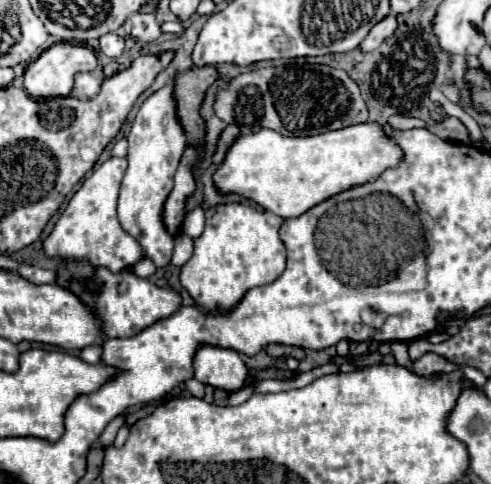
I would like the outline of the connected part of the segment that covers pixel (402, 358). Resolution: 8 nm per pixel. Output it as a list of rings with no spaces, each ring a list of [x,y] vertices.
[[[393,341],[393,343],[391,343],[391,353],[393,353],[395,361],[397,361],[401,367],[411,369],[411,359],[409,359],[409,355],[407,355],[407,343]]]

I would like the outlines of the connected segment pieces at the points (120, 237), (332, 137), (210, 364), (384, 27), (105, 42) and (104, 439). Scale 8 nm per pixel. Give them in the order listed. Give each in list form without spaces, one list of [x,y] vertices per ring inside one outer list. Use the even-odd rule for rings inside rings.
[[[111,157],[85,179],[81,189],[69,201],[51,235],[43,241],[43,249],[49,257],[87,257],[91,265],[103,265],[113,273],[133,267],[143,257],[141,245],[129,233],[125,233],[117,221],[117,193],[125,169],[127,159]]]
[[[377,123],[351,125],[313,137],[285,137],[273,129],[239,135],[223,163],[213,173],[213,185],[221,195],[241,195],[279,217],[299,217],[313,205],[339,191],[377,179],[377,175],[401,161],[401,149]]]
[[[205,343],[195,351],[193,375],[201,383],[225,391],[239,391],[247,379],[247,367],[237,351]]]
[[[393,15],[385,17],[385,21],[379,21],[379,23],[369,31],[369,35],[365,37],[365,41],[361,41],[359,49],[365,51],[365,53],[377,49],[389,35],[393,35],[395,29],[397,29],[397,21],[395,21],[395,17],[393,17]]]
[[[107,33],[99,39],[99,51],[111,59],[117,59],[121,57],[123,53],[123,47],[125,47],[125,39],[121,39],[117,33]]]
[[[115,417],[105,429],[103,429],[103,433],[101,433],[101,443],[107,447],[107,445],[111,445],[113,443],[113,439],[115,439],[115,435],[117,435],[117,429],[123,425],[123,417]]]

